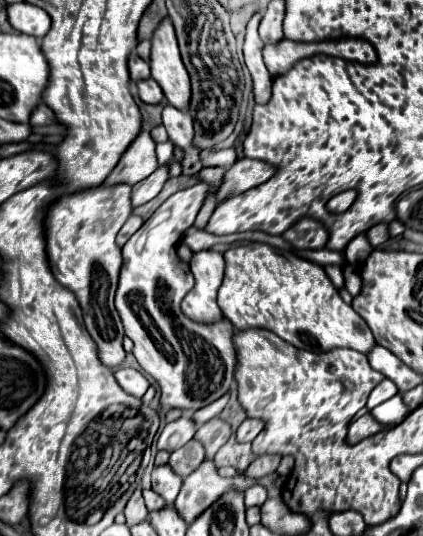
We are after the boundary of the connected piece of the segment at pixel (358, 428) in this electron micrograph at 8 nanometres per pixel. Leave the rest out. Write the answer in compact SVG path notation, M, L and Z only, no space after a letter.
M370 413L354 419L348 427L348 441L362 441L370 437Z

